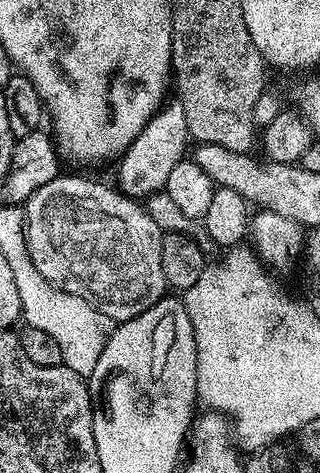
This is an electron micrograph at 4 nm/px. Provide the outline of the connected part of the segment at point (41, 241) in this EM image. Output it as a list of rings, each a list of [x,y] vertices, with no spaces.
[[[58,177],[40,187],[23,205],[23,210],[25,212],[25,244],[29,249],[29,256],[35,265],[35,269],[39,269],[43,278],[60,291],[66,291],[79,296],[80,299],[86,299],[106,320],[109,318],[117,323],[125,323],[128,319],[139,317],[144,311],[156,305],[166,294],[167,288],[163,277],[163,261],[161,260],[161,236],[163,234],[161,226],[149,216],[148,210],[138,200],[128,199],[126,195],[117,190],[116,186],[109,184],[108,187],[105,183],[92,183],[89,179]]]

